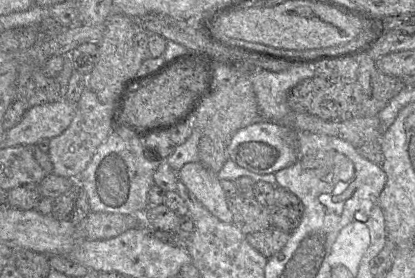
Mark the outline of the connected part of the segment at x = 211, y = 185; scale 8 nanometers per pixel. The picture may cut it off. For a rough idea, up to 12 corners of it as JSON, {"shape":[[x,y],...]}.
{"shape":[[199,161],[179,181],[217,219],[232,213],[216,174]]}

